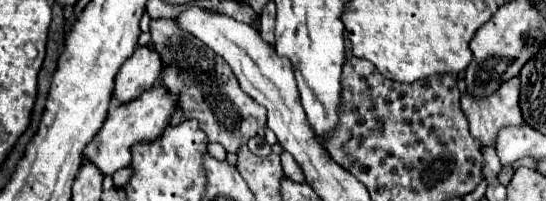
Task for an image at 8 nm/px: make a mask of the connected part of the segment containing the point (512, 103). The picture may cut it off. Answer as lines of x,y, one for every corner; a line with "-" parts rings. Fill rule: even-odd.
518,77
508,79
498,87
490,99
470,99
462,95
462,109
470,123
470,133
474,139
482,141
488,147
494,147
496,135
506,125
522,125
522,113
518,107

